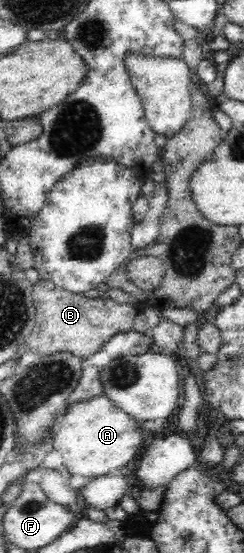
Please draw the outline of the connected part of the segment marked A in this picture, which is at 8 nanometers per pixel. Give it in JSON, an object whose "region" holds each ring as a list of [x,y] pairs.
{"region":[[[103,393],[88,401],[72,403],[54,425],[53,446],[62,456],[66,469],[72,476],[99,477],[119,473],[122,467],[136,457],[142,445],[142,425],[124,413]]]}

